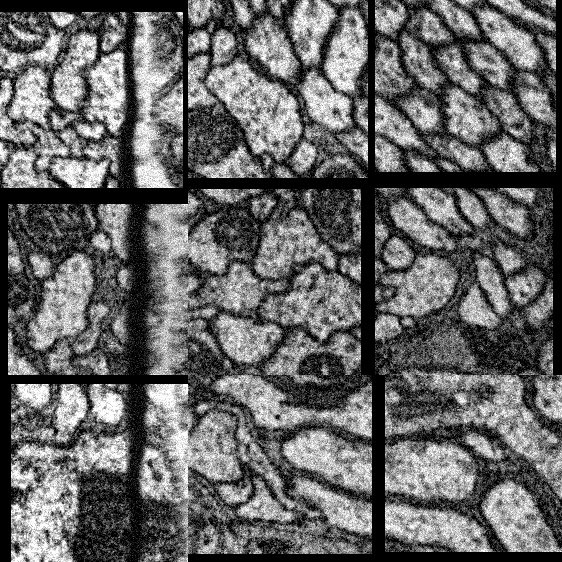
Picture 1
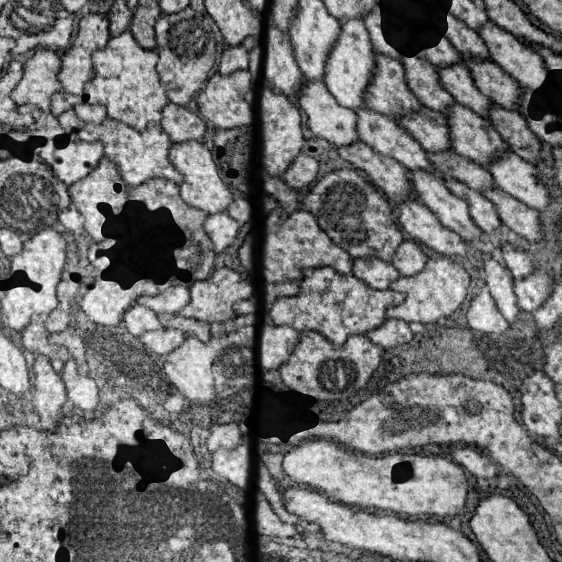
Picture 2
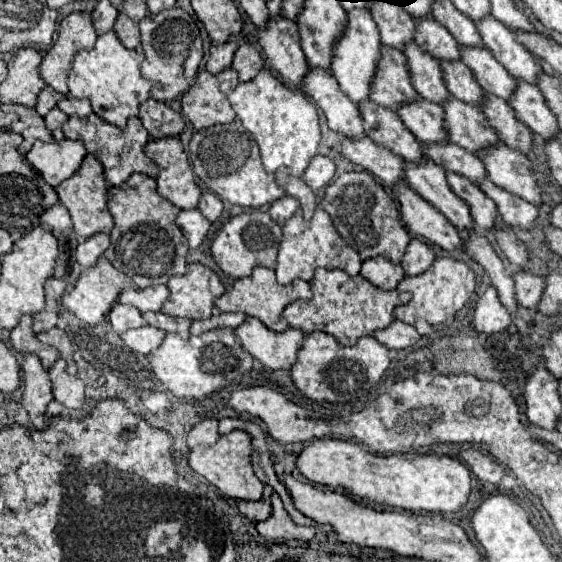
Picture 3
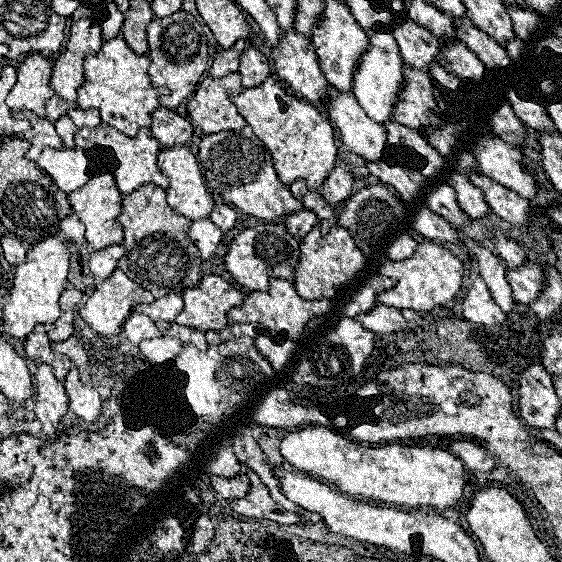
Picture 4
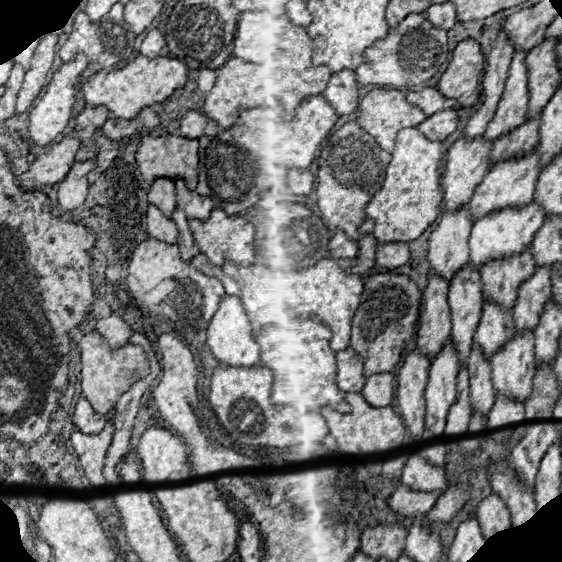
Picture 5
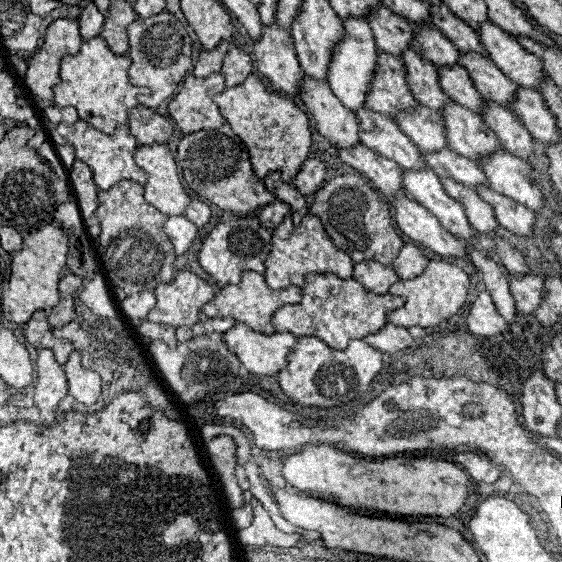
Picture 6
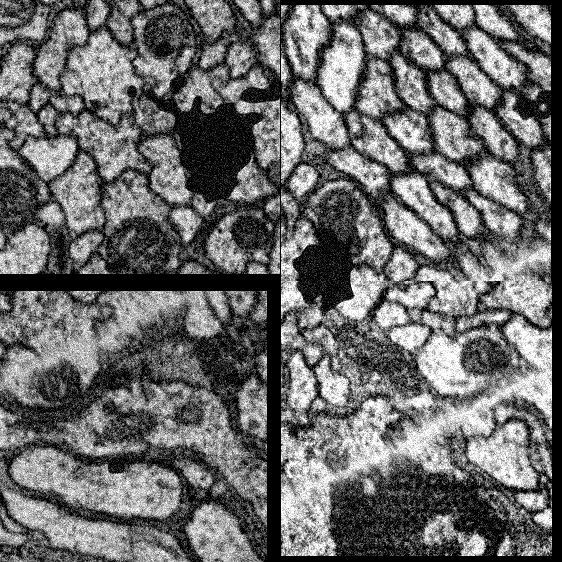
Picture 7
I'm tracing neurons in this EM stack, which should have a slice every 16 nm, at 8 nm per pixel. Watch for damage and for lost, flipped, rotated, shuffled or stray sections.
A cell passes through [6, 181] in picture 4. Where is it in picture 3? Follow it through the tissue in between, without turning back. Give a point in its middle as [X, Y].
[14, 192]

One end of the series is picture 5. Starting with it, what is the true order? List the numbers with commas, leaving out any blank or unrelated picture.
5, 1, 2, 4, 6, 7, 3

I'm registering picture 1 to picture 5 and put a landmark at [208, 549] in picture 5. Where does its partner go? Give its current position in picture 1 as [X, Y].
[461, 481]

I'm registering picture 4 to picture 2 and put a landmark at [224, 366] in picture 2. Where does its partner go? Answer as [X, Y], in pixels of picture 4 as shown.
[228, 379]

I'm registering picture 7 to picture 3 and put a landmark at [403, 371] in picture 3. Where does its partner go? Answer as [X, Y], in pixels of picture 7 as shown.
[114, 377]

